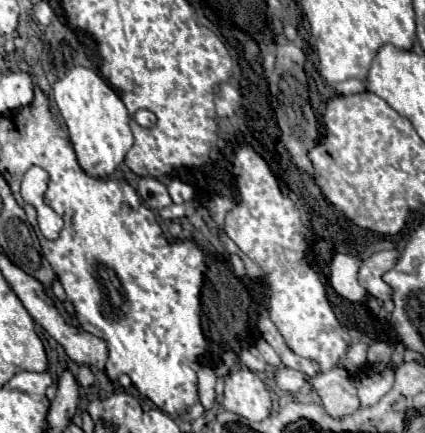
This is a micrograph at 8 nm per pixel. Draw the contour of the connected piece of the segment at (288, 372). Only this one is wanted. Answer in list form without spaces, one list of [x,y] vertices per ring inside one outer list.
[[[277,367],[273,371],[273,379],[277,383],[277,387],[281,391],[287,391],[287,393],[297,393],[301,391],[301,387],[307,383],[307,375],[295,371],[295,369],[289,369],[289,367]]]

